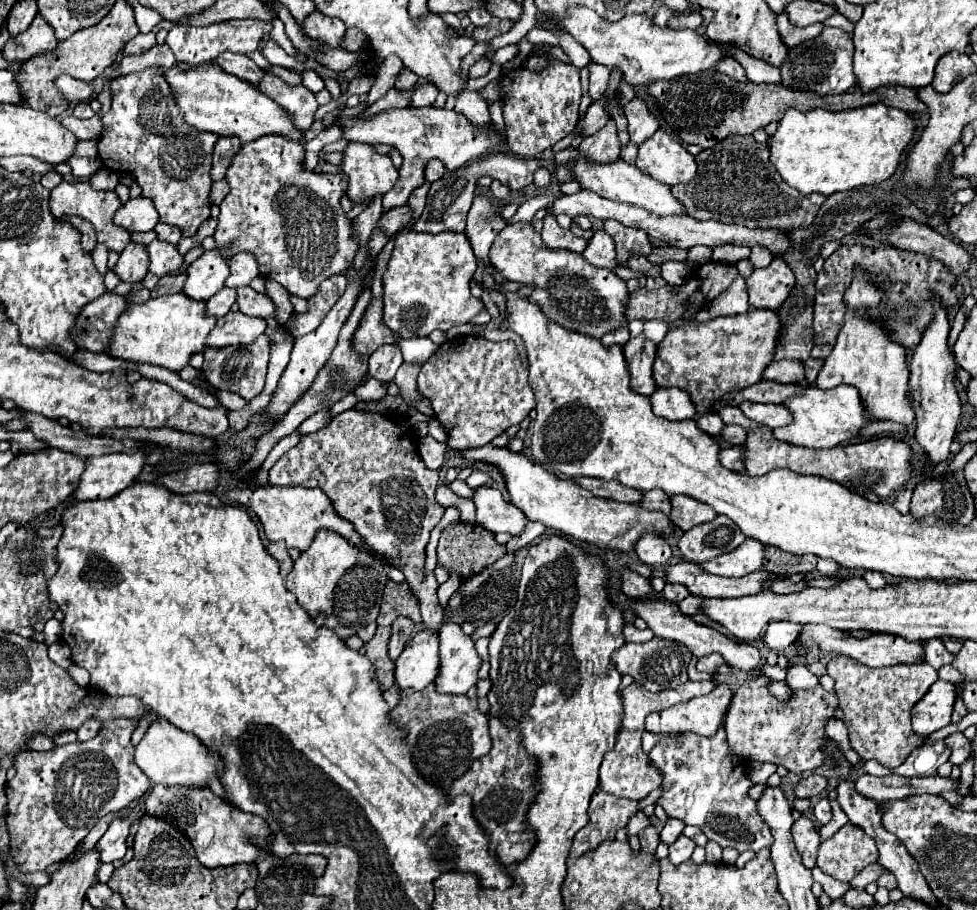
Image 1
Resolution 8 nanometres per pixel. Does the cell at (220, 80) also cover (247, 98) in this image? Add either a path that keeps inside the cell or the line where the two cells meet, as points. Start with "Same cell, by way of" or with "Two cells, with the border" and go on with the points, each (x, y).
Same cell, by way of (235, 89)

